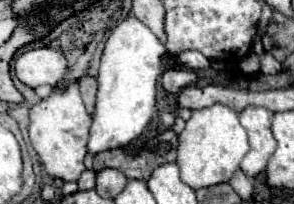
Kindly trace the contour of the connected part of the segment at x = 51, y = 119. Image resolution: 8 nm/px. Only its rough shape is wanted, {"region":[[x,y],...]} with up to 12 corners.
{"region":[[79,84],[31,108],[29,140],[53,178],[79,180],[91,116]]}

